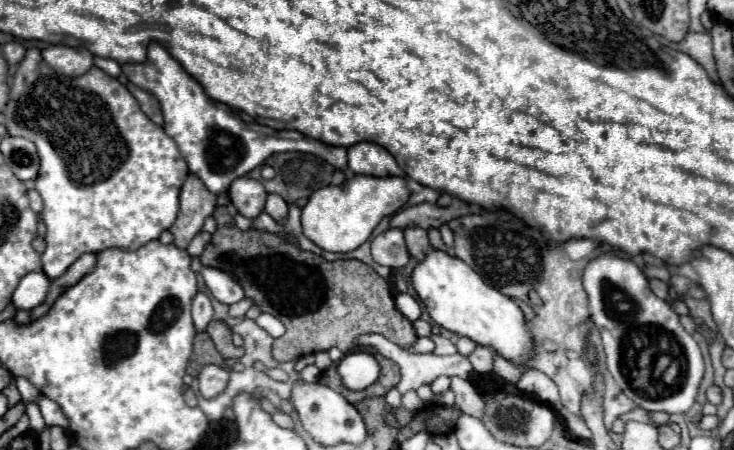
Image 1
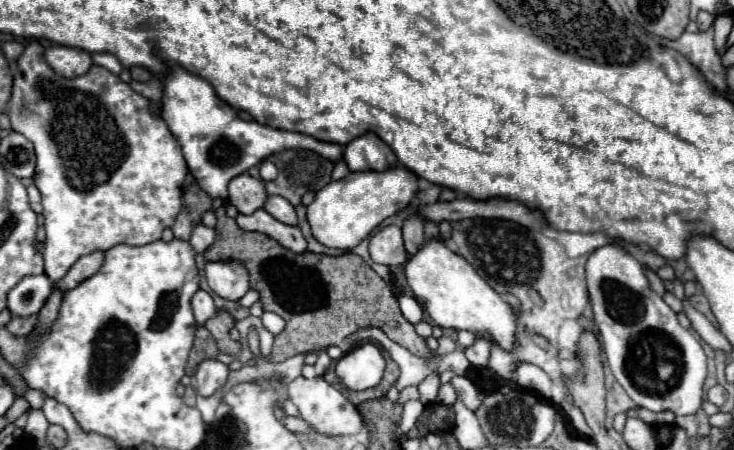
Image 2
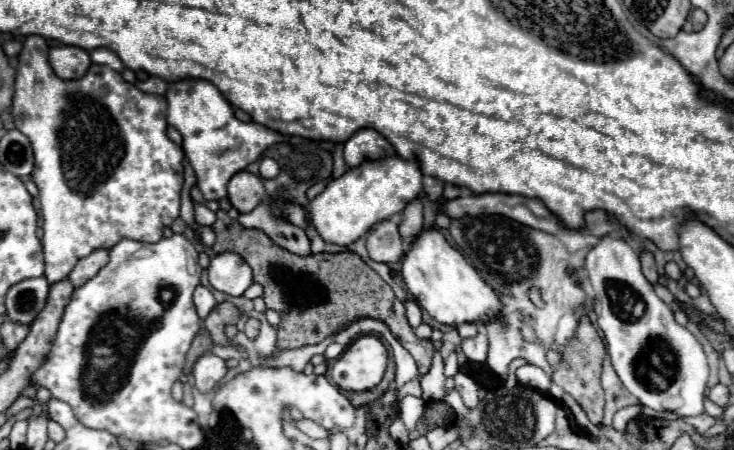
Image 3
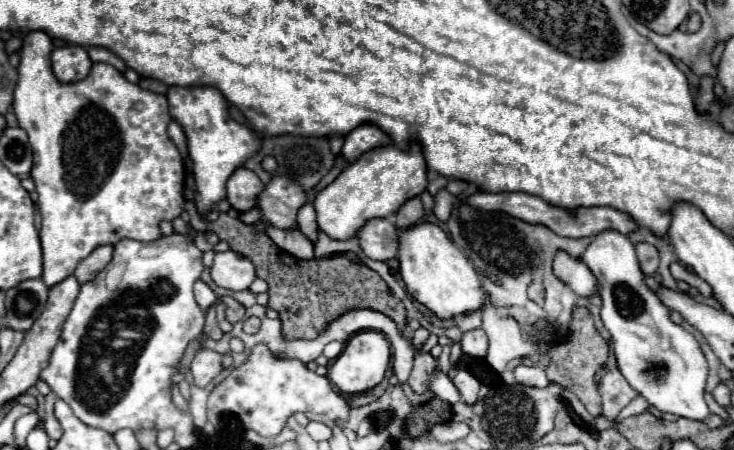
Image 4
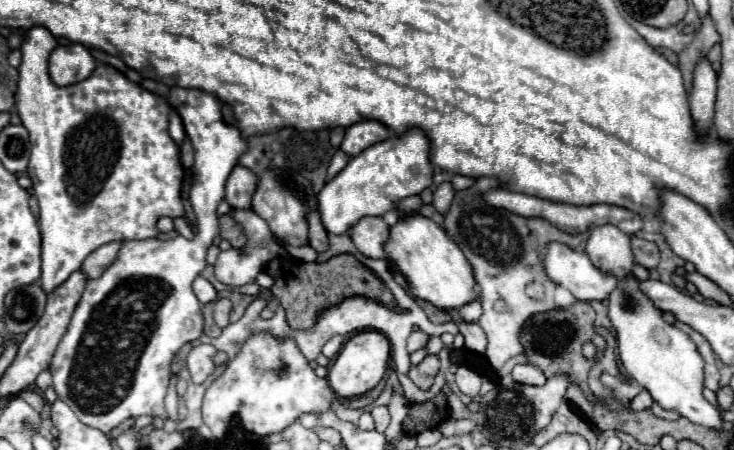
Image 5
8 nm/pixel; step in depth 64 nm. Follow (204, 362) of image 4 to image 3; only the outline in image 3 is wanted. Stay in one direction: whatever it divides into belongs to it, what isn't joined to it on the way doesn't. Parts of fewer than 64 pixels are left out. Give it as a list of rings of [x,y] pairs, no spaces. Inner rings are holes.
[[[206,352],[202,354],[196,364],[194,364],[194,386],[200,390],[200,392],[210,392],[226,374],[226,362],[218,356],[214,356],[212,352]]]

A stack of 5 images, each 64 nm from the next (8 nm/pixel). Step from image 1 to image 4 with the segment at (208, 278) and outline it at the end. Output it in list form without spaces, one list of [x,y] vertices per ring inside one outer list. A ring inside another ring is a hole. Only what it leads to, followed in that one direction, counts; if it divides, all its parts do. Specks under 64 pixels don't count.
[[[234,250],[218,252],[212,264],[212,280],[228,290],[246,290],[256,278],[254,262]]]

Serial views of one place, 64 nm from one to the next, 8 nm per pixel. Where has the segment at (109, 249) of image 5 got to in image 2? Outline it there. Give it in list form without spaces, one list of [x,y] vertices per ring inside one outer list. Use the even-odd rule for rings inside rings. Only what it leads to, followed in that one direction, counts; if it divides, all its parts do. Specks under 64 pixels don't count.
[[[92,252],[92,254],[82,256],[82,258],[70,268],[70,272],[68,272],[60,282],[56,282],[56,286],[62,288],[64,292],[76,288],[80,282],[84,282],[86,278],[94,276],[94,274],[100,270],[102,262],[104,262],[104,252]]]

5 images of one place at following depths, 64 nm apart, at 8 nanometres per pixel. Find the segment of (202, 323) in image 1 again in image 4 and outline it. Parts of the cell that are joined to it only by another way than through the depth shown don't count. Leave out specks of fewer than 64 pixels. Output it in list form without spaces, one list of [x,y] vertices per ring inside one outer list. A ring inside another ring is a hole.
[[[198,280],[196,284],[194,284],[194,296],[196,296],[196,302],[198,302],[198,306],[202,308],[202,310],[208,310],[218,298],[216,298],[216,294],[212,292],[212,288],[208,286],[208,284],[204,284],[202,280]]]

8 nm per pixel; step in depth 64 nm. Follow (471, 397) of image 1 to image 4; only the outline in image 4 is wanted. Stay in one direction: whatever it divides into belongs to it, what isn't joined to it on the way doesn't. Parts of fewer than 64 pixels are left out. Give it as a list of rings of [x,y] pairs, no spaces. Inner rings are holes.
[[[460,368],[454,376],[454,384],[458,388],[458,392],[462,394],[462,400],[466,404],[474,404],[476,398],[478,398],[478,388],[480,388],[480,382],[464,368]]]

